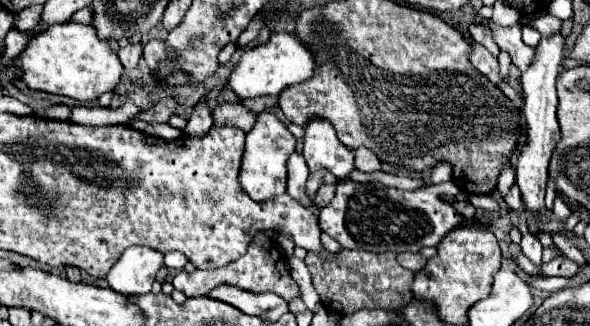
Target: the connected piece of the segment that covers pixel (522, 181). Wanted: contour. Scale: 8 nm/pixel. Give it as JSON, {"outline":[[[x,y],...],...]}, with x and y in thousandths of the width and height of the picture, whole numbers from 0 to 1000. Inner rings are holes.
{"outline":[[[942,101],[939,113],[919,120],[915,138],[908,144],[908,175],[905,193],[895,206],[895,218],[881,236],[885,248],[885,279],[888,279],[888,353],[895,377],[895,439],[881,463],[878,482],[878,512],[875,512],[875,561],[885,586],[888,629],[905,647],[919,653],[922,635],[922,580],[929,555],[929,500],[932,482],[949,433],[949,390],[942,365],[942,328],[946,328],[946,298],[942,298],[942,236],[946,236],[946,206],[953,187],[953,144],[956,144],[956,113]]]}

